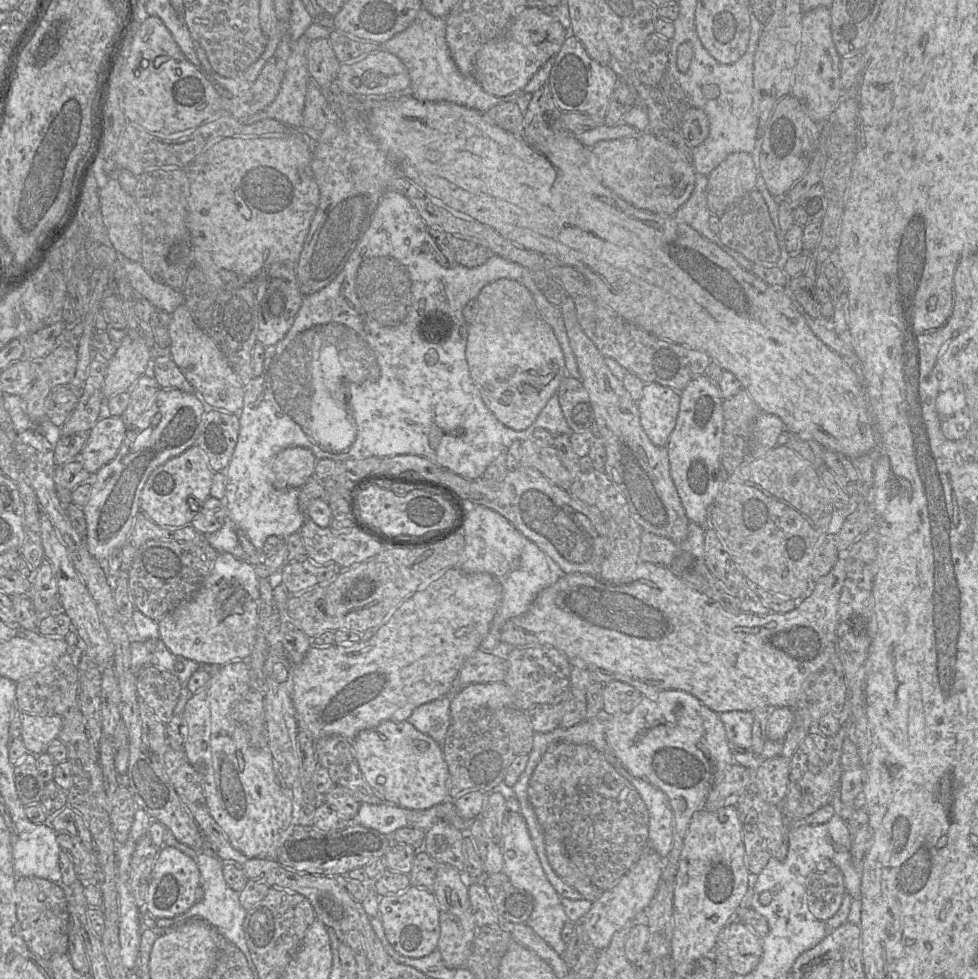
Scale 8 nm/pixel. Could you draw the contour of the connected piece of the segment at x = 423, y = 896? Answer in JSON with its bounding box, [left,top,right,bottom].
[378,886,440,958]

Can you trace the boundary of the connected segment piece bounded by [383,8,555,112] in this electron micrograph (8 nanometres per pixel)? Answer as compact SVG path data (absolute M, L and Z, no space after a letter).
M424 8L413 23L383 44L383 49L397 56L405 65L410 76L409 94L424 102L446 101L479 112L486 112L495 105L516 102L527 93L539 90L548 81L555 57L549 58L533 75L527 85L508 96L496 97L487 93L473 76L465 76L457 69L446 42L446 18L434 17Z

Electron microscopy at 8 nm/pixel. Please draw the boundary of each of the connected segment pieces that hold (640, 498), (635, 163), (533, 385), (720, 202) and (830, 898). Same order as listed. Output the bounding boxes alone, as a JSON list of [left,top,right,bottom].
[[561,297,689,544],[590,132,696,216],[466,278,566,431],[706,154,757,217],[806,867,846,922]]

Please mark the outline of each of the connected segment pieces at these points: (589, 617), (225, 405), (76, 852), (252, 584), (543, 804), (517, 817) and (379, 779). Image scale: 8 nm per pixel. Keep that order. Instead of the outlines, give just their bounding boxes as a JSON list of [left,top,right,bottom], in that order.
[[501,558,846,713],[168,303,245,414],[57,833,101,887],[159,539,286,666],[527,742,649,891],[499,814,593,957],[351,721,448,810]]

